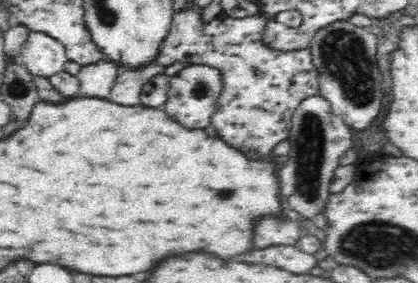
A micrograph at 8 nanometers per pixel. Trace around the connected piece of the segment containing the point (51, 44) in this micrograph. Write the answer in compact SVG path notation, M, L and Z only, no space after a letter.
M31 31L19 54L21 61L34 75L51 77L65 70L65 44L53 35Z

